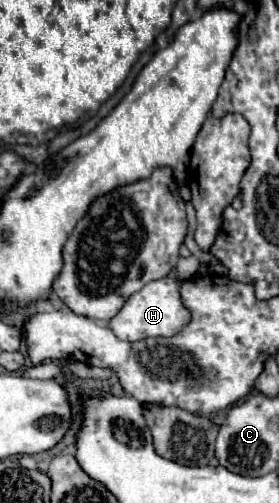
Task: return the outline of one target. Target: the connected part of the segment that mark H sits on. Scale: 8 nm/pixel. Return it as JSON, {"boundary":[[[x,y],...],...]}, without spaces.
{"boundary":[[[172,276],[148,282],[140,292],[132,294],[122,310],[110,320],[112,332],[120,340],[136,342],[148,336],[172,336],[178,334],[184,326],[188,326],[188,308],[180,298],[180,282]]]}

